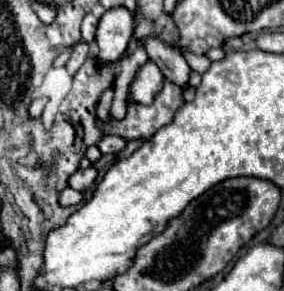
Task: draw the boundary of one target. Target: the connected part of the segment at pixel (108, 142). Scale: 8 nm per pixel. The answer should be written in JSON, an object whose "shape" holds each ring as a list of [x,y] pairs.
{"shape":[[[105,135],[101,139],[101,143],[99,143],[99,151],[103,155],[107,155],[107,153],[119,153],[119,151],[125,149],[125,145],[127,145],[127,139],[123,139],[119,135]]]}

